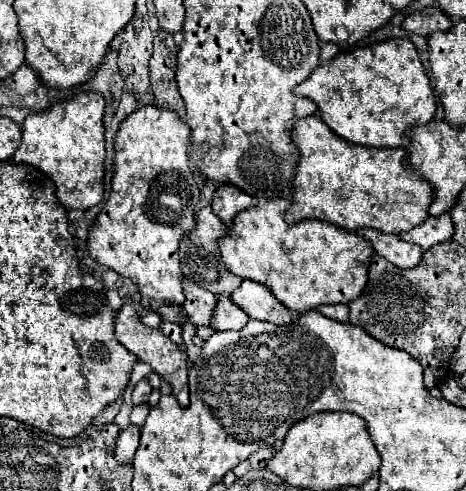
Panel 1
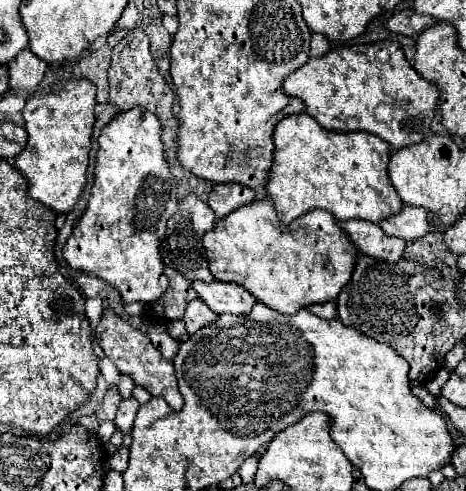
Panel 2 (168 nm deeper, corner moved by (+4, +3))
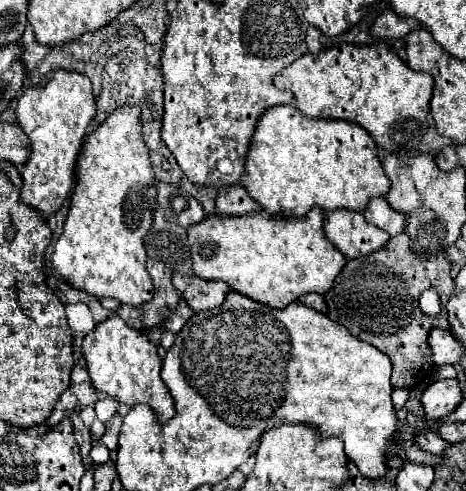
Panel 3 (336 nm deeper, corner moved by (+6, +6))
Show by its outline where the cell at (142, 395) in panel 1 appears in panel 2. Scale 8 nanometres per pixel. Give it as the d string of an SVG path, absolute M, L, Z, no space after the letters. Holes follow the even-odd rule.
M134 396L126 398L120 402L120 408L118 408L118 414L114 418L114 424L118 430L122 430L124 434L128 434L132 430L132 424L134 424L134 418L136 418L136 412L138 412L140 404Z

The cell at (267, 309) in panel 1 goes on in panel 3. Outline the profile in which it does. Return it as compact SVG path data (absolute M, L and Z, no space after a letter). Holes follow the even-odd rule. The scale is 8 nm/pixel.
M172 275L174 287L182 293L186 303L190 303L190 309L204 311L222 305L226 295L230 293L230 287L222 281L204 281L196 275Z

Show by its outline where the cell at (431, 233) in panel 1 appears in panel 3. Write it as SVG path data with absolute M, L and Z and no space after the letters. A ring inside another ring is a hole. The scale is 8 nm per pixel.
M382 197L370 199L370 203L368 203L366 209L362 211L362 215L366 217L368 223L380 227L380 229L386 231L390 237L402 233L402 231L404 231L404 225L406 225L406 215L394 211L394 209L386 203L386 199L382 199Z

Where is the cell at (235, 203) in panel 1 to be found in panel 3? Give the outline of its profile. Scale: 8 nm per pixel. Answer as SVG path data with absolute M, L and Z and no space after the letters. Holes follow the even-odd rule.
M228 185L218 189L216 211L220 215L252 215L262 211L260 205L248 197L242 185Z

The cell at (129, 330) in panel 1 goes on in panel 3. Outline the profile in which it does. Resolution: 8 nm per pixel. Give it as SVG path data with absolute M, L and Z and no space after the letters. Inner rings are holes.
M112 315L106 321L98 323L92 333L88 333L82 341L82 355L86 359L86 369L92 381L92 387L98 395L108 395L118 399L128 407L146 403L158 413L158 421L166 423L174 417L174 401L166 385L160 379L162 359L156 353L156 347L148 341L144 331L136 331L128 327L120 317Z

